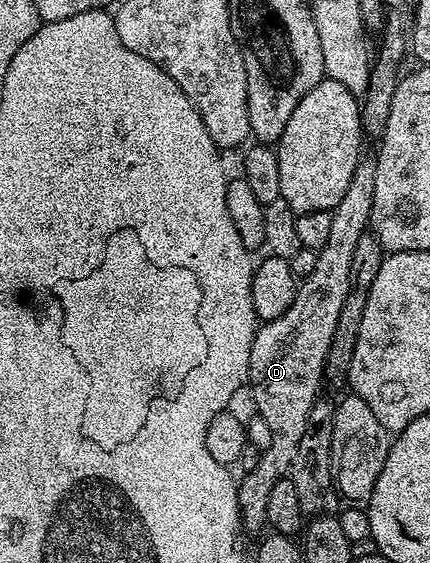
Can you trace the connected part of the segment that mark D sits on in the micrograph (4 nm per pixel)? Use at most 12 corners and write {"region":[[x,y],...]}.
{"region":[[374,156],[331,210],[317,267],[249,351],[254,412],[273,435],[238,482],[246,532],[290,474],[353,250],[371,224]]}

